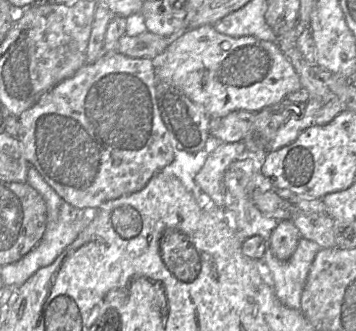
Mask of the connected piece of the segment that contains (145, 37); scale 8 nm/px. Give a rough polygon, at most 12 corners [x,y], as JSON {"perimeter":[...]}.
{"perimeter":[[149,31],[125,34],[116,51],[130,58],[154,59],[171,39]]}

